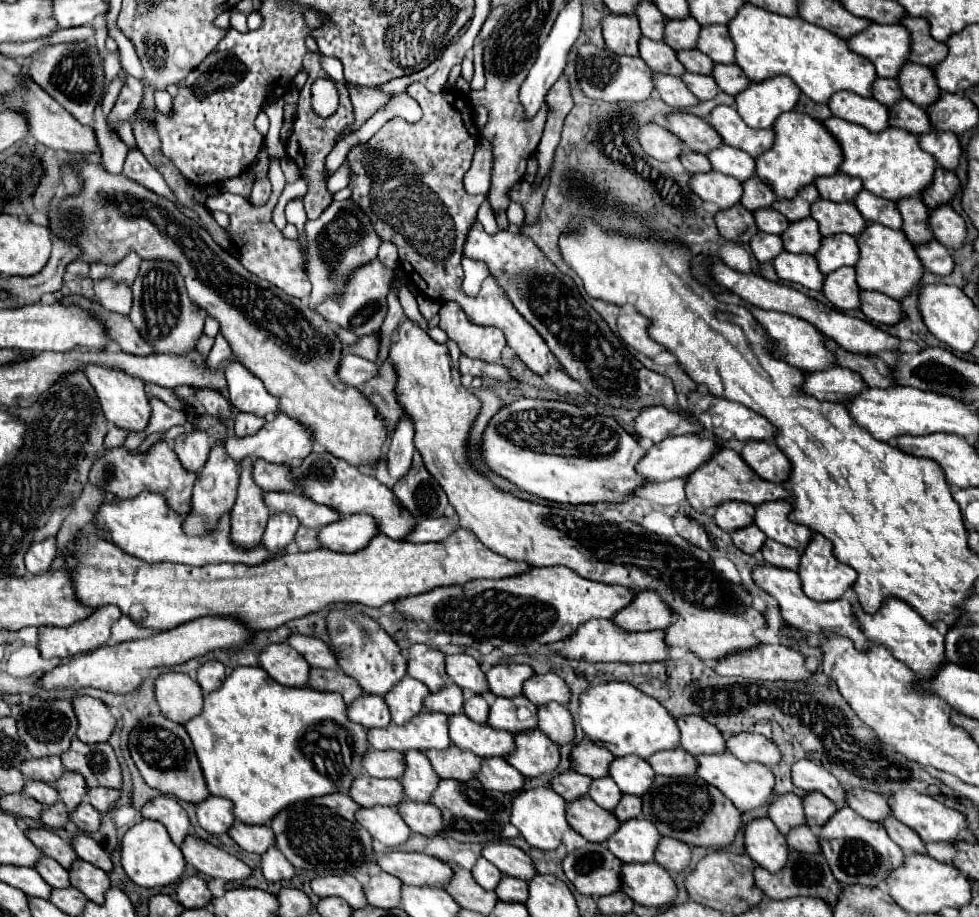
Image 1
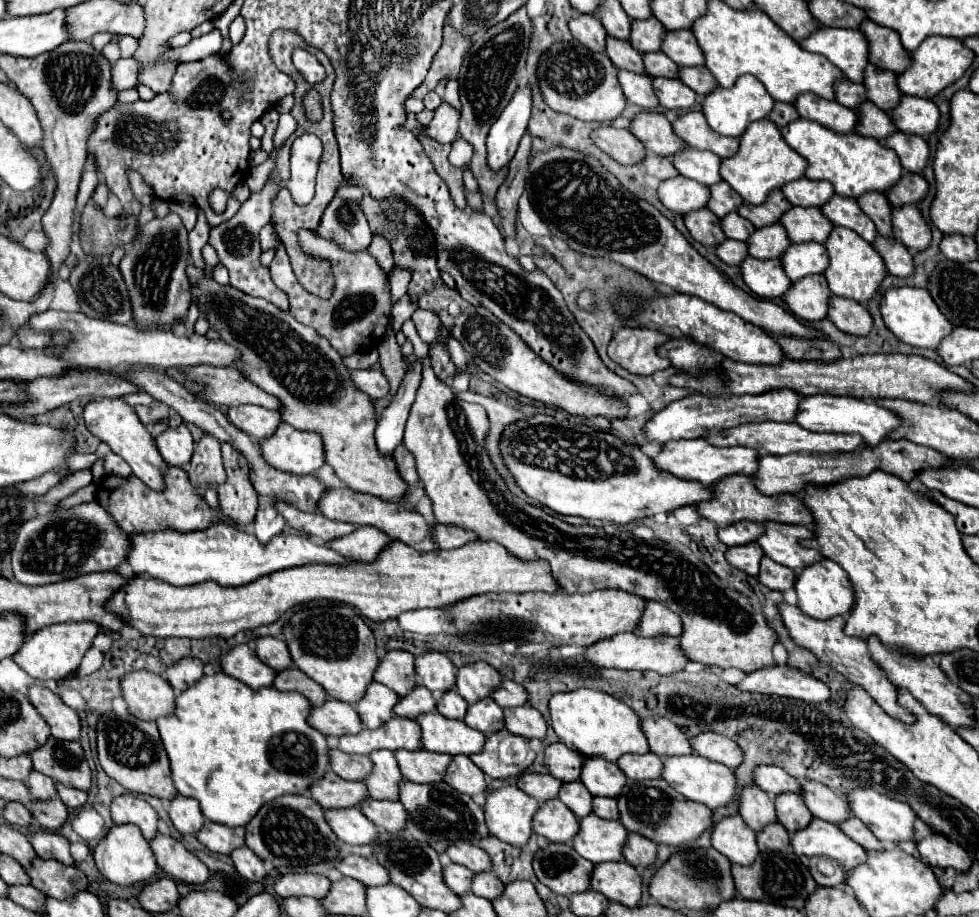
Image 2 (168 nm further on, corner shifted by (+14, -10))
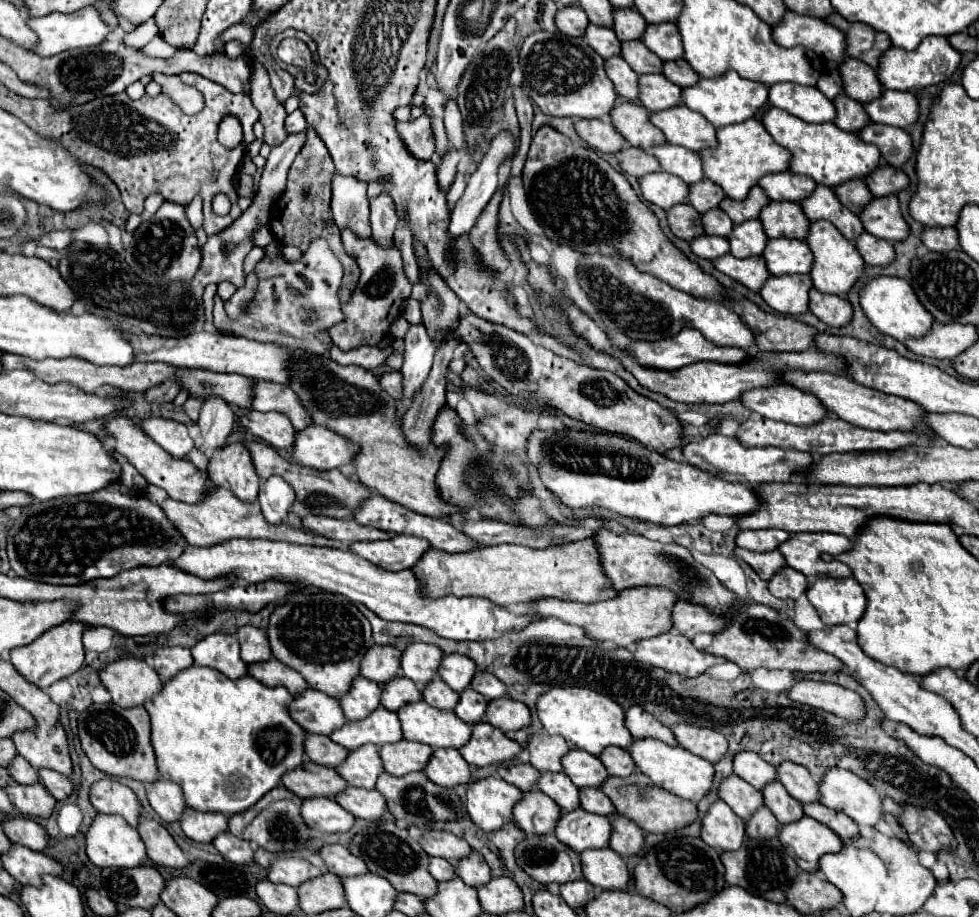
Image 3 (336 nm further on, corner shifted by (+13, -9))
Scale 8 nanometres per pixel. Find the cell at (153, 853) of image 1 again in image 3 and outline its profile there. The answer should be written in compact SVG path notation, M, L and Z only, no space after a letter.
M97 813L85 833L87 857L97 867L137 867L147 857L139 833L119 815Z

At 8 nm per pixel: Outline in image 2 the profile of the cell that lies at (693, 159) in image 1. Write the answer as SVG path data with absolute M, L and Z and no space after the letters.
M648 154L642 162L642 166L646 168L648 174L656 176L658 180L668 180L668 178L676 178L680 172L672 166L672 160L670 158L662 158L662 156L656 156L656 154Z

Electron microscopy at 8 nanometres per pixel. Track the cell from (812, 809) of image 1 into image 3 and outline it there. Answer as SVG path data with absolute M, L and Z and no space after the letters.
M779 781L765 785L765 789L761 789L761 795L763 795L765 807L769 807L773 811L773 815L777 817L779 823L793 823L803 817L801 803L797 799L789 797L785 787L779 785Z

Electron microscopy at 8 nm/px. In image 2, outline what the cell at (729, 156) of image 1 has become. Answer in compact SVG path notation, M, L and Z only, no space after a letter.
M686 148L680 154L676 154L672 158L672 162L682 176L692 178L700 184L712 186L722 180L722 176L720 176L722 158L718 154L712 154L706 150L696 150L696 148Z

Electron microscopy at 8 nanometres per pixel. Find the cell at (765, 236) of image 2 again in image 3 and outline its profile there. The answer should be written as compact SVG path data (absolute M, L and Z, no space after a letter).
M757 219L743 221L733 227L733 231L727 235L729 241L729 253L733 257L745 259L751 255L761 255L765 249L765 231L761 229L761 223Z

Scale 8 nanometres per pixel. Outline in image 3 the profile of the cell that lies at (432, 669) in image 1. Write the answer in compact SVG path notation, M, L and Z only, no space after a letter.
M371 645L359 665L359 673L375 683L385 683L393 675L399 675L401 651L391 645Z

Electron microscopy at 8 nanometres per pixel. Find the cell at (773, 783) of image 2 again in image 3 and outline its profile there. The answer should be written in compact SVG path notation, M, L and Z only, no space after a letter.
M755 751L737 753L733 757L733 773L755 789L763 789L769 781L775 781L775 767L763 761Z

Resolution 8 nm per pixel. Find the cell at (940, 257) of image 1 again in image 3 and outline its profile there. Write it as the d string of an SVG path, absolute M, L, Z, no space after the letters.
M861 233L861 237L855 239L855 247L867 265L889 265L895 259L893 245L871 233Z

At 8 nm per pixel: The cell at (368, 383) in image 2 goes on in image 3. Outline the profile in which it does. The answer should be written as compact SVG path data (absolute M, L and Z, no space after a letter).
M391 371L391 373L385 373L383 377L379 377L381 381L381 387L395 399L395 401L401 401L403 397L403 375L399 371Z

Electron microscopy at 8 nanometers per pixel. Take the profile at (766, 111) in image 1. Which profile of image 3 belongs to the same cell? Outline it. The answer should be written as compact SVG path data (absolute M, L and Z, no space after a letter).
M725 71L721 77L699 79L695 85L685 87L681 91L681 99L689 109L701 113L711 125L725 127L731 123L743 123L743 121L751 119L755 115L755 111L767 103L767 87L757 81L743 79L733 71Z

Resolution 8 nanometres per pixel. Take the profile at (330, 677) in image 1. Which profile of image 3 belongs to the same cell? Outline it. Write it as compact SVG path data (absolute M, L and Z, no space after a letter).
M267 659L267 661L257 661L257 663L249 663L247 665L247 673L251 677L255 677L257 681L269 685L269 687L285 687L291 695L303 693L307 689L305 679L291 667L287 667L285 663L277 661L277 659Z

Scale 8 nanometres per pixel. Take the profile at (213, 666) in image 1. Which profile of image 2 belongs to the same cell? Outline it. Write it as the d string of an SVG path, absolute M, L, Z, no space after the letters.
M186 658L166 670L166 678L176 692L184 692L204 676L204 664L198 658Z

